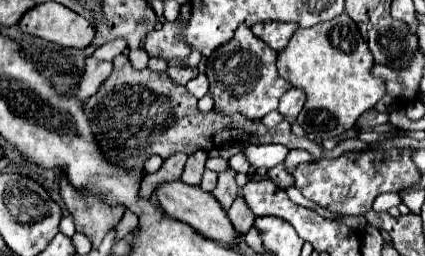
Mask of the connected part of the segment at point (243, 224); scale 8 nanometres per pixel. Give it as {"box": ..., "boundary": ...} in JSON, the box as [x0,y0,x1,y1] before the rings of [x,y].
{"box":[229,196,255,234],"boundary":[[[243,196],[235,198],[233,206],[229,208],[229,216],[231,216],[231,222],[235,224],[235,230],[241,232],[241,234],[245,234],[255,222],[255,214],[249,210],[249,206],[247,206]]]}

